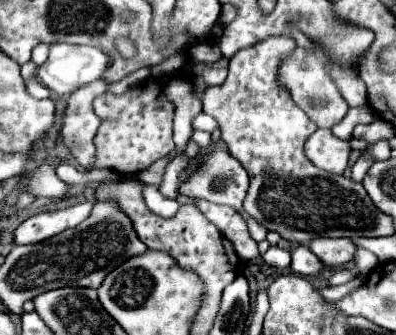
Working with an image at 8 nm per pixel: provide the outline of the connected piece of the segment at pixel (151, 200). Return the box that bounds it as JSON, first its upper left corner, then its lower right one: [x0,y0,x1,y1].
[143,186,179,218]

